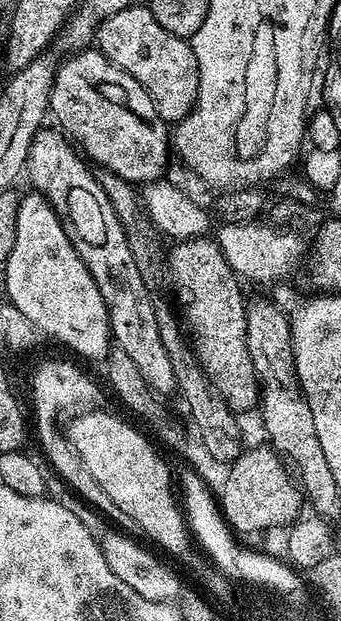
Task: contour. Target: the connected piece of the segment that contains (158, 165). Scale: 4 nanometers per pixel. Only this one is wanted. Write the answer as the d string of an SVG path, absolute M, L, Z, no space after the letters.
M86 49L73 54L68 57L62 58L57 64L57 72L53 77L53 88L49 90L49 110L52 118L57 118L56 126L60 128L62 132L80 150L83 152L84 158L88 160L90 164L102 167L103 169L109 169L111 173L115 173L119 177L126 179L128 183L134 185L144 185L153 183L160 180L166 173L165 166L169 163L169 155L171 159L171 131L167 126L164 119L159 117L159 113L155 113L155 105L151 105L151 97L147 97L147 93L143 89L143 85L139 85L139 81L135 81L135 77L131 77L127 73L123 73L123 69L119 69L113 64L102 51L96 49Z

